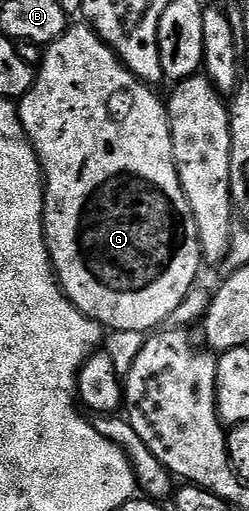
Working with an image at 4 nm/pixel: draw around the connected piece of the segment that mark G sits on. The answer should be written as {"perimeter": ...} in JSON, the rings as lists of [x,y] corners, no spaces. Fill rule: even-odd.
{"perimeter":[[[73,24],[54,44],[43,50],[44,62],[39,62],[34,87],[30,87],[26,96],[18,101],[20,122],[38,155],[40,169],[44,172],[44,242],[48,245],[48,256],[52,258],[56,279],[78,311],[97,321],[105,330],[117,329],[120,333],[147,334],[149,331],[159,330],[165,324],[163,321],[187,299],[188,292],[200,273],[200,265],[202,266],[200,240],[190,203],[186,203],[186,195],[182,191],[182,183],[178,179],[174,163],[174,147],[170,139],[165,98],[159,97],[153,86],[138,80],[91,25],[79,24]]]}

